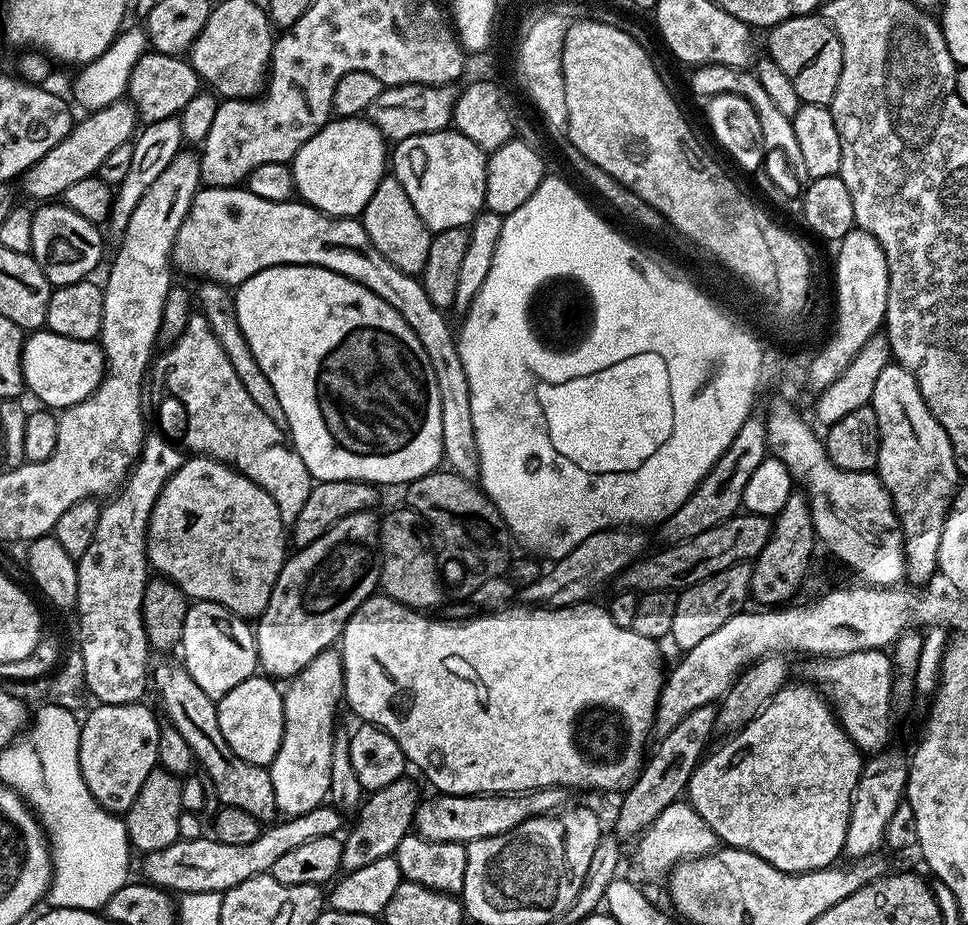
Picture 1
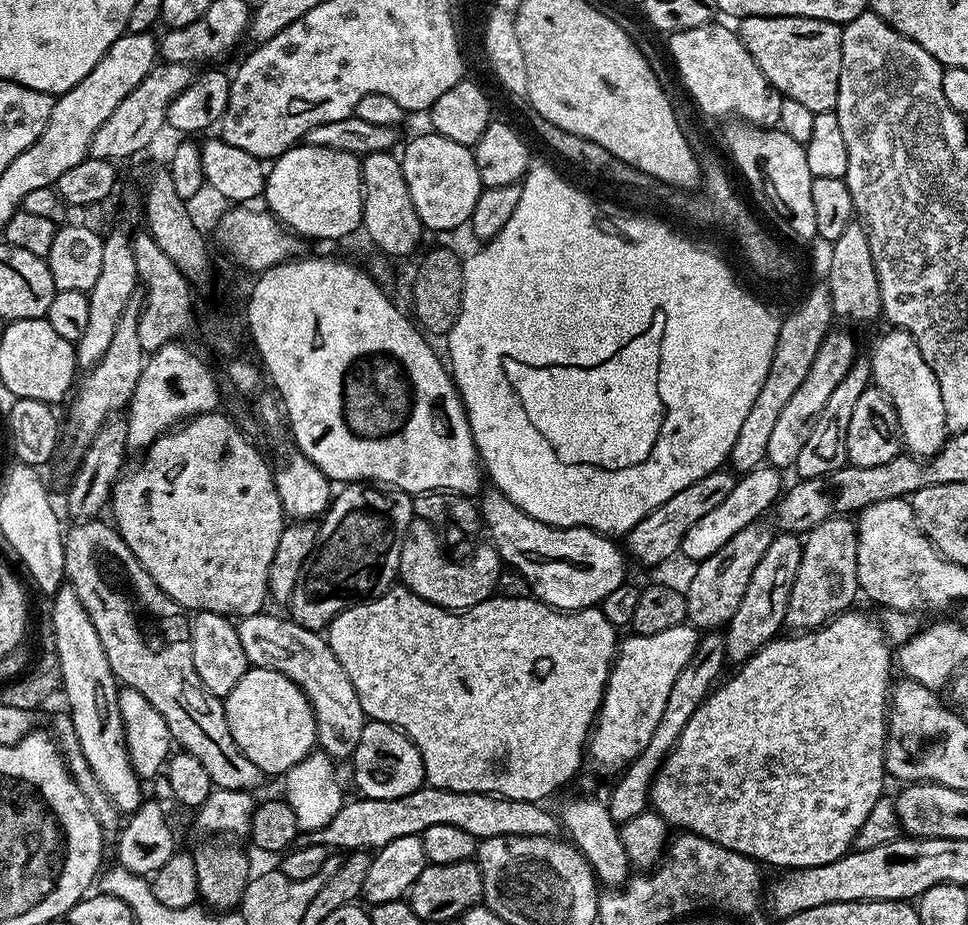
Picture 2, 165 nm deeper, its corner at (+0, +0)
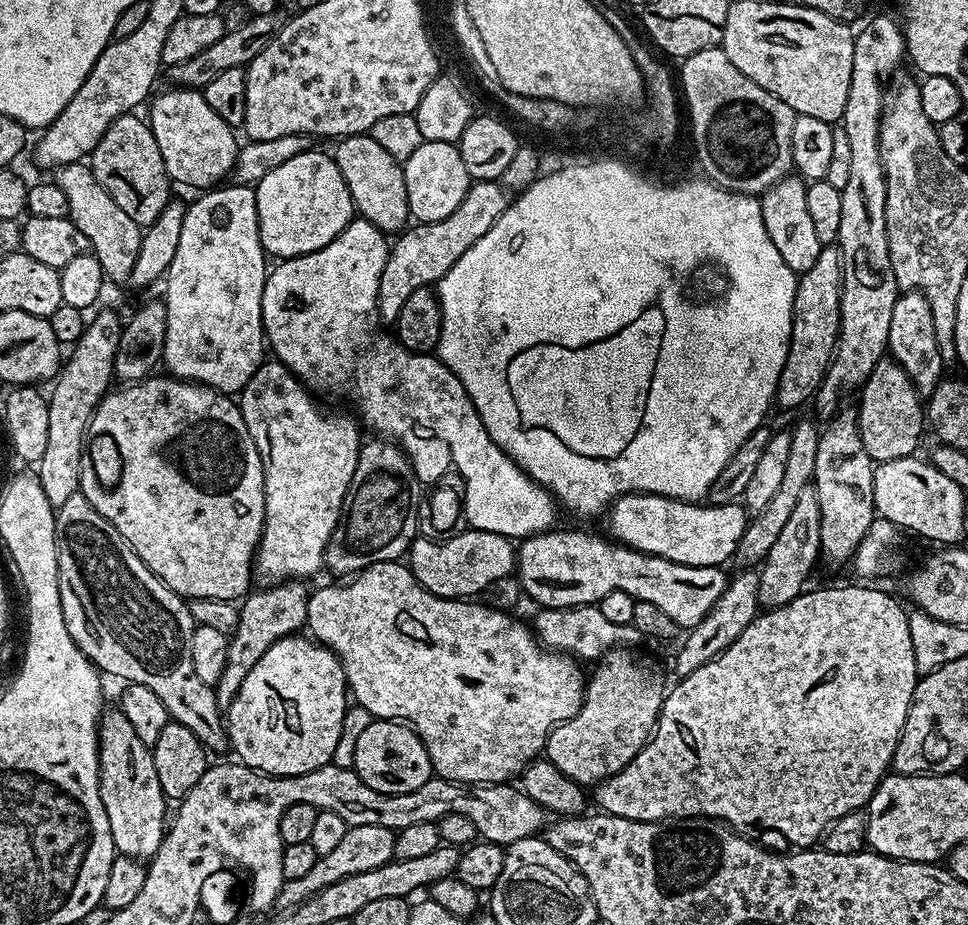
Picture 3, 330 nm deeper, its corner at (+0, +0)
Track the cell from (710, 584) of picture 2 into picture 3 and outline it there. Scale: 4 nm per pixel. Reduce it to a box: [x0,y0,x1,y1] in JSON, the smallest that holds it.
[734,420,820,566]

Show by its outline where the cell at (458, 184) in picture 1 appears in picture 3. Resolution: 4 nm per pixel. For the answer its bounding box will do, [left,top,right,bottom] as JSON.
[403,140,470,224]

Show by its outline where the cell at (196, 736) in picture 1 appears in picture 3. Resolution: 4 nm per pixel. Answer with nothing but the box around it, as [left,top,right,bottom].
[56,494,230,753]

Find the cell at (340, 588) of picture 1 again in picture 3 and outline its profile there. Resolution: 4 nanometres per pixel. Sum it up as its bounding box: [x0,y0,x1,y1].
[324,438,422,574]

